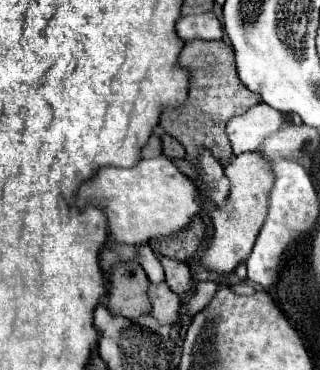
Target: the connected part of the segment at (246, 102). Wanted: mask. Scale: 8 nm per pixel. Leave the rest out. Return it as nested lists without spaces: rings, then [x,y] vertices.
[[[222,40],[186,42],[180,52],[178,66],[188,70],[190,74],[188,98],[182,106],[162,110],[162,116],[160,116],[162,128],[166,130],[166,134],[174,136],[186,148],[188,160],[194,160],[202,148],[208,148],[218,160],[230,160],[232,148],[224,134],[224,126],[232,116],[244,114],[246,110],[256,106],[260,102],[258,94],[250,92],[240,82],[236,74],[236,64],[234,64],[234,52]]]

